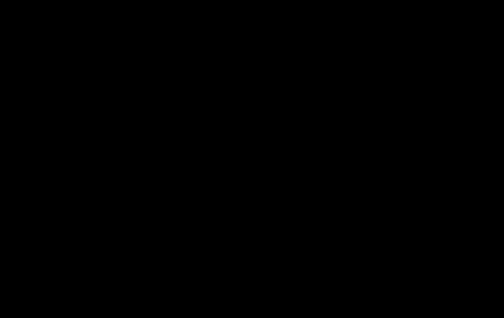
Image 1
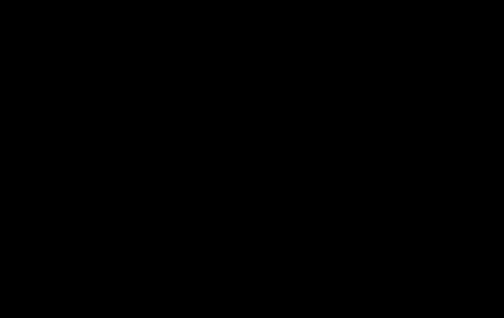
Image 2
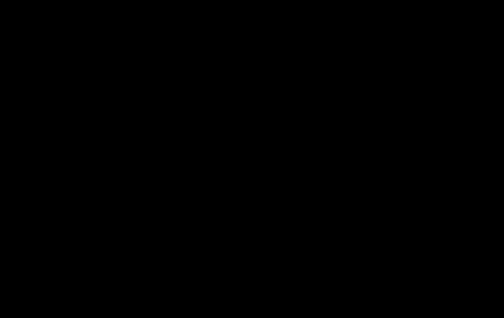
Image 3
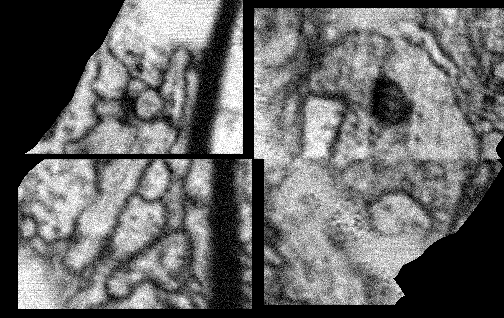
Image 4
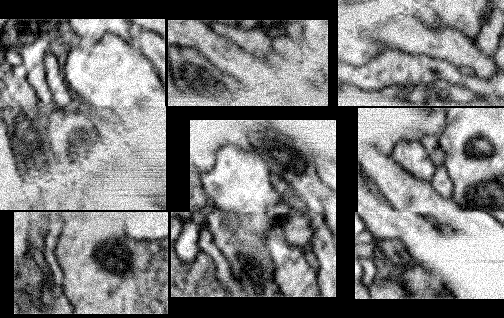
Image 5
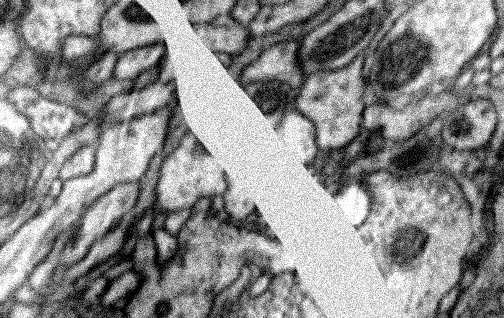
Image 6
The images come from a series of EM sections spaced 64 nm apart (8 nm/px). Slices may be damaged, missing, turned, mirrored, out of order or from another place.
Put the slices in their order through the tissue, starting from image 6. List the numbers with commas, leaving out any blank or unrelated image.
6, 4, 5

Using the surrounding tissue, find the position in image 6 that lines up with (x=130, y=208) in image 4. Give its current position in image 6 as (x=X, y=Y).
(x=94, y=65)

